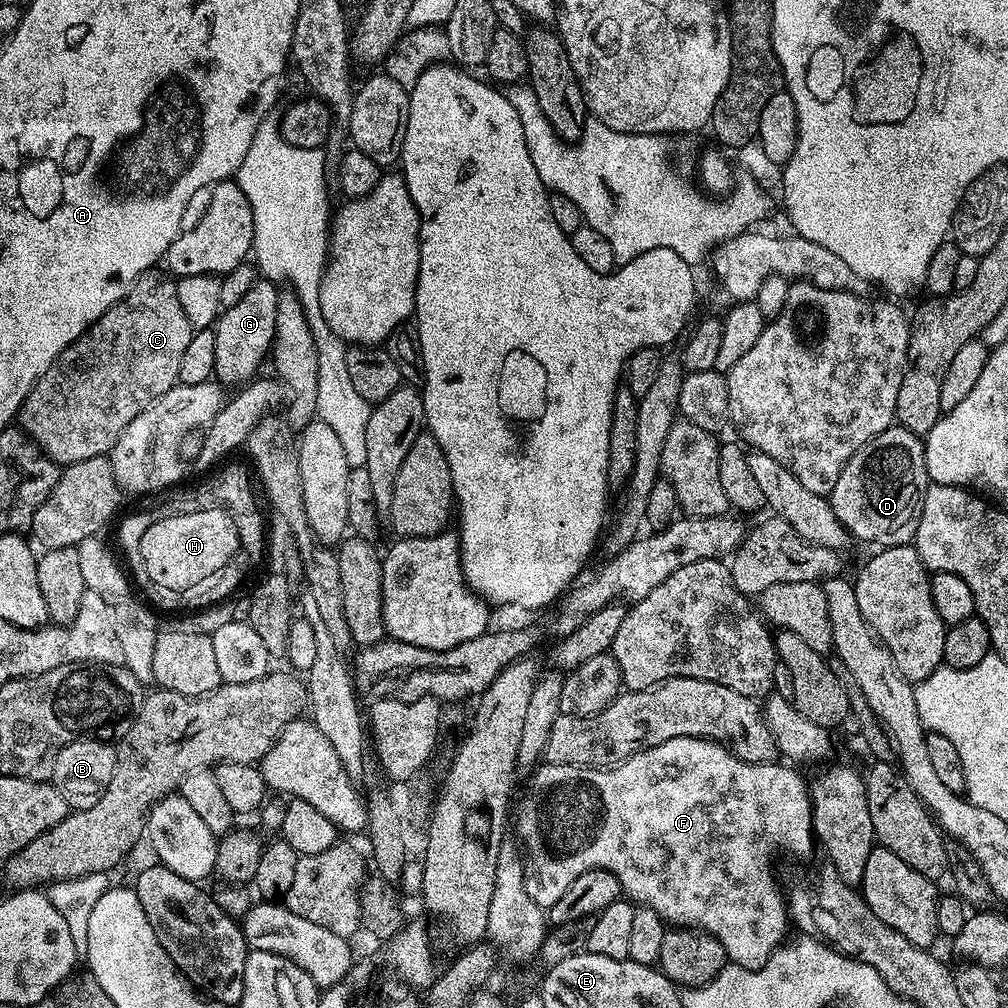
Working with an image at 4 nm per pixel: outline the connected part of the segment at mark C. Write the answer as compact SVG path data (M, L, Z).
M160 270L143 272L134 286L91 328L58 354L52 365L36 379L18 413L18 427L58 466L86 462L86 458L108 456L122 430L142 414L166 390L178 383L178 365L194 329L178 302L176 280Z

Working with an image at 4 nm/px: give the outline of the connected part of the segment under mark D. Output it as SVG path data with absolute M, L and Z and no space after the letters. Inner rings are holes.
M893 426L887 428L882 434L873 436L870 442L866 442L858 449L850 458L850 462L846 462L846 466L842 470L842 474L838 478L838 482L834 482L834 490L830 494L832 509L834 514L838 516L838 522L842 522L842 526L846 526L849 537L865 540L868 544L876 544L880 548L893 548L894 546L902 546L903 544L912 544L916 539L916 531L918 530L918 522L920 521L920 511L922 510L922 502L924 501L924 492L928 489L930 483L928 478L928 461L929 457L924 456L925 441L919 436L915 436L910 430Z

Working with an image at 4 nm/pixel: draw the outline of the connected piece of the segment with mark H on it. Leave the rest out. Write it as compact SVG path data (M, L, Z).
M202 508L180 512L176 516L165 518L151 526L152 532L147 530L144 539L144 560L146 568L152 572L152 577L162 586L170 589L185 589L209 577L214 571L219 570L230 562L232 555L240 548L238 526L234 526L234 518L221 508Z

